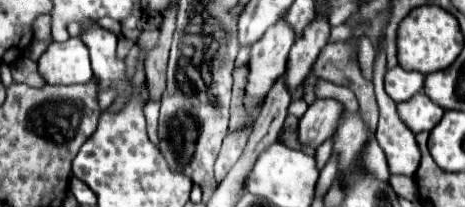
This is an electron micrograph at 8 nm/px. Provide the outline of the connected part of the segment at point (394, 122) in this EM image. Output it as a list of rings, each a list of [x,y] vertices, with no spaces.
[[[379,51],[379,53],[377,53],[377,59],[375,59],[375,73],[373,73],[375,97],[379,107],[379,125],[377,125],[377,135],[375,135],[375,137],[377,137],[379,147],[385,151],[385,157],[387,157],[387,163],[389,163],[389,171],[391,171],[391,173],[415,175],[417,165],[419,165],[419,159],[421,159],[421,153],[419,153],[415,135],[411,133],[409,127],[405,127],[405,123],[403,123],[401,117],[397,115],[397,105],[393,103],[393,100],[385,92],[385,71],[387,71],[387,67],[385,67],[385,51]]]

